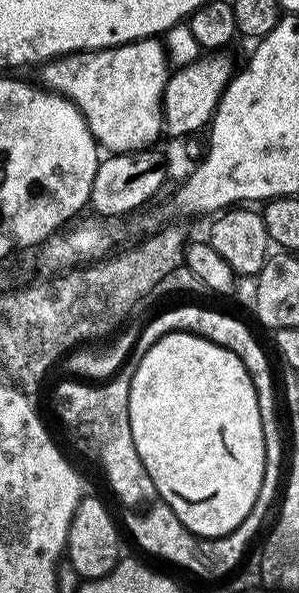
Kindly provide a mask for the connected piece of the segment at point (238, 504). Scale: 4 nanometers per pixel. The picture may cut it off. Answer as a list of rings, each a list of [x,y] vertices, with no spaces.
[[[169,333],[160,338],[139,359],[139,365],[131,377],[130,394],[128,395],[128,419],[132,427],[132,443],[136,443],[136,451],[144,463],[144,471],[152,475],[152,483],[156,487],[160,501],[172,509],[180,523],[198,539],[228,536],[240,523],[247,519],[252,511],[261,485],[265,477],[265,439],[264,427],[261,426],[260,407],[257,406],[257,389],[249,377],[249,373],[240,363],[240,359],[232,351],[220,347],[194,333]]]

